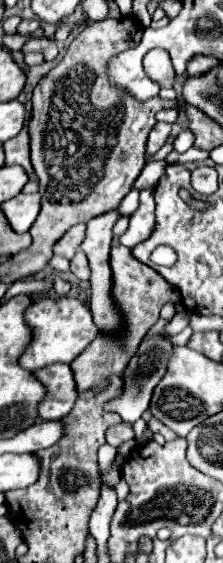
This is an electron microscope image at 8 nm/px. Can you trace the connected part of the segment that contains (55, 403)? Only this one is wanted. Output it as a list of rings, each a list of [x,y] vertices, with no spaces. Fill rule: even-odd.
[[[50,364],[46,368],[32,372],[46,388],[46,400],[38,404],[40,420],[60,420],[64,418],[76,400],[76,384],[68,364]]]

